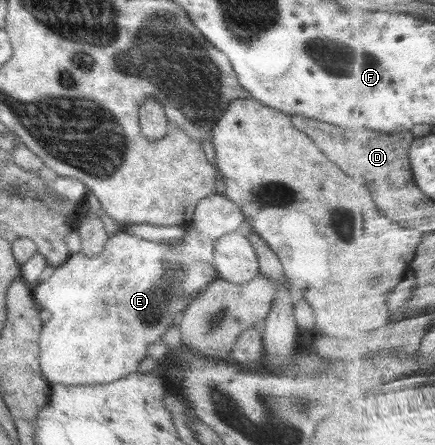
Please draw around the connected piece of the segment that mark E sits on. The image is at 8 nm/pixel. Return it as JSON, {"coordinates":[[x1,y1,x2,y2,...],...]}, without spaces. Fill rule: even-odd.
{"coordinates":[[223,193,211,194,199,200,194,211,194,217,190,223,184,225,186,232,182,240,178,244,164,244,154,241,149,241,140,237,135,237,127,233,124,229,113,233,108,237,107,243,103,251,95,257,87,257,83,252,71,253,70,256,63,262,63,265,54,268,51,277,40,282,32,289,33,301,40,308,38,319,42,321,42,330,39,334,39,365,41,371,46,377,49,384,60,385,96,385,109,384,119,379,123,379,129,374,135,373,139,364,147,357,147,349,149,346,162,339,167,328,174,323,178,315,182,315,187,306,194,300,199,292,202,292,212,281,219,279,218,271,215,267,215,240,222,235,231,233,232,231,242,231,245,225,243,212,238,205,231,203]]}

